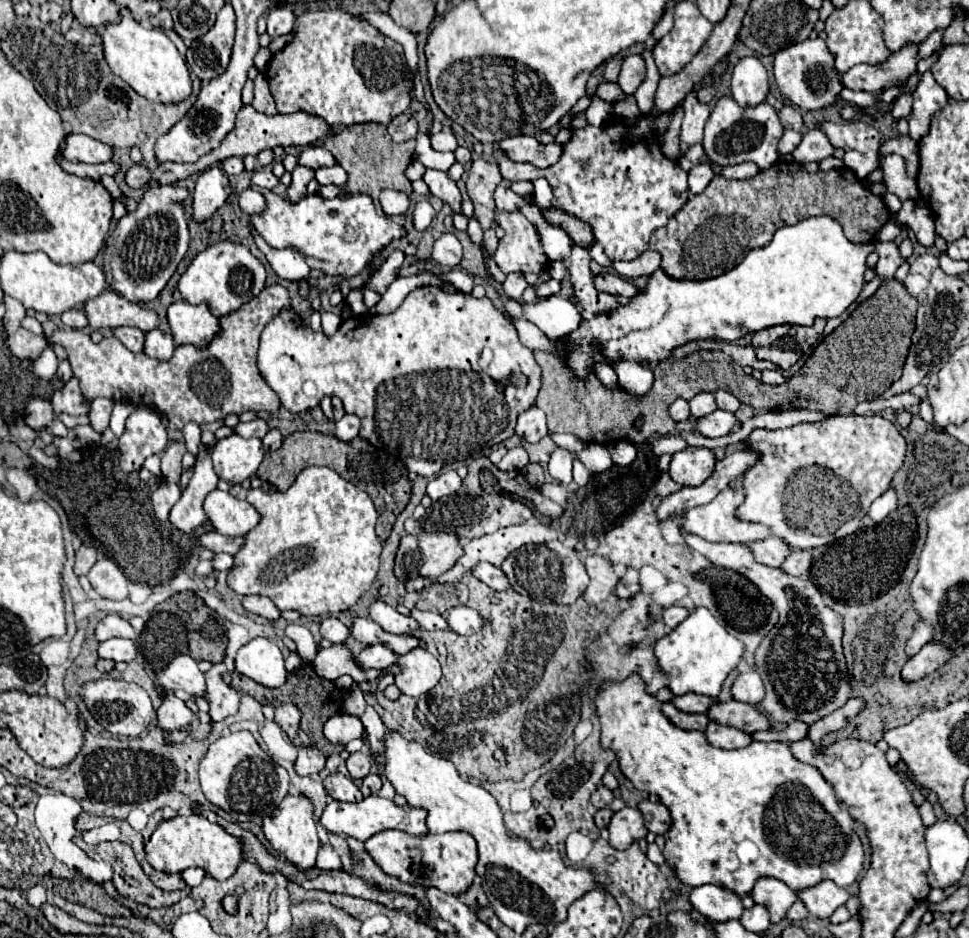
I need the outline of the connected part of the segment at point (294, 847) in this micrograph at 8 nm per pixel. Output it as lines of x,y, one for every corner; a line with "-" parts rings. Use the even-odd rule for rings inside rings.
287,795
271,815
263,817
263,833
273,845
273,849
285,855
285,859
295,863
299,869
309,869
315,865
315,857
321,843
317,837
317,823
313,817
313,801
307,795

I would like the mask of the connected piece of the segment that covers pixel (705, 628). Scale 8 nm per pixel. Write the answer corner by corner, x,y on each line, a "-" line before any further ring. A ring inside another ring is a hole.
705,607
695,609
679,627
655,643
657,663
669,677
669,689
675,695
699,693
717,699
723,681
739,665
743,655
745,645
727,633
727,629
719,625
711,611

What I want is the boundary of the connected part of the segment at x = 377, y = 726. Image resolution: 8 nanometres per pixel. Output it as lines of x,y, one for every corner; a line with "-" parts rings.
367,705
367,709
365,709
365,713
363,713
360,720
367,733
370,752
375,755
375,757
383,757
383,753
385,753
387,727
383,725
381,717
377,715
377,711
375,711
371,705

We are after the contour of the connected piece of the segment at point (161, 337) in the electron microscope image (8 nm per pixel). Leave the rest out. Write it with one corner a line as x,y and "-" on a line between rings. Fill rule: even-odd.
153,329
151,333
145,333
145,337
147,337
145,353
149,357
157,357
161,361
169,361
173,357
177,345
175,345
175,341
173,341
173,337
169,333

